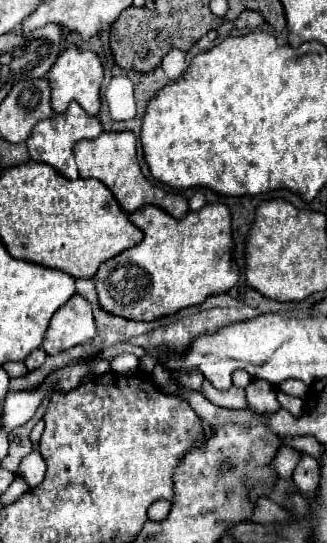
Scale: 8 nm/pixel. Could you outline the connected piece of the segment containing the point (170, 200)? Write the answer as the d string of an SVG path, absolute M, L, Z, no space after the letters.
M104 131L96 139L78 141L74 145L74 155L76 155L80 177L82 179L92 177L92 179L102 181L112 191L116 201L120 201L122 209L126 209L128 213L136 211L138 207L142 207L146 203L152 203L152 205L164 209L166 213L170 213L176 219L182 219L188 213L188 199L184 195L156 187L142 175L138 159L136 159L136 135L132 131L120 131L120 133Z

